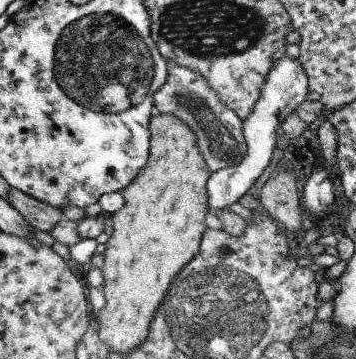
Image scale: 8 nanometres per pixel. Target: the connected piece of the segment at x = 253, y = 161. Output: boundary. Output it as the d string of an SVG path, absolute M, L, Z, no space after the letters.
M288 55L278 59L274 68L267 74L262 87L261 97L255 104L251 115L243 120L243 133L248 147L247 155L240 161L239 165L232 168L223 168L211 173L206 183L209 211L211 215L219 217L218 213L223 208L238 201L253 185L257 178L271 166L273 159L278 155L276 143L279 140L276 134L277 126L283 123L301 102L308 99L308 79L300 60Z

